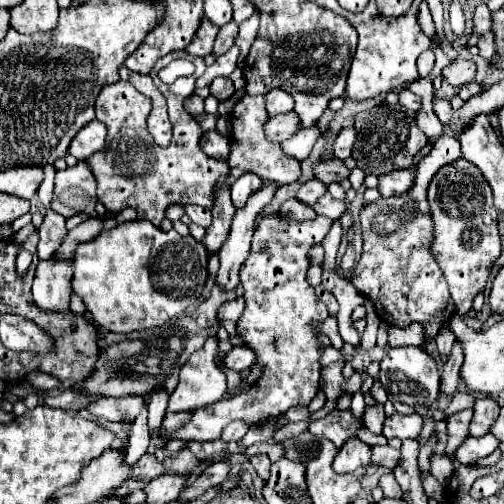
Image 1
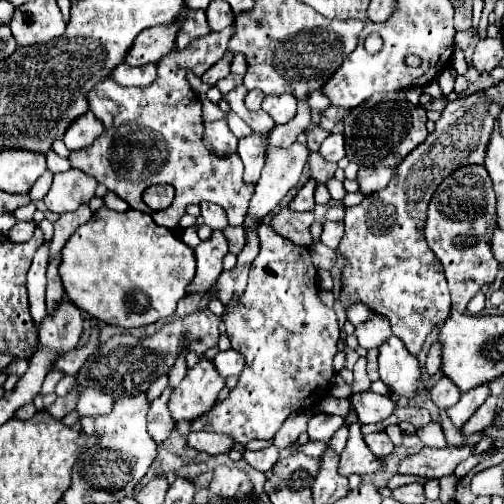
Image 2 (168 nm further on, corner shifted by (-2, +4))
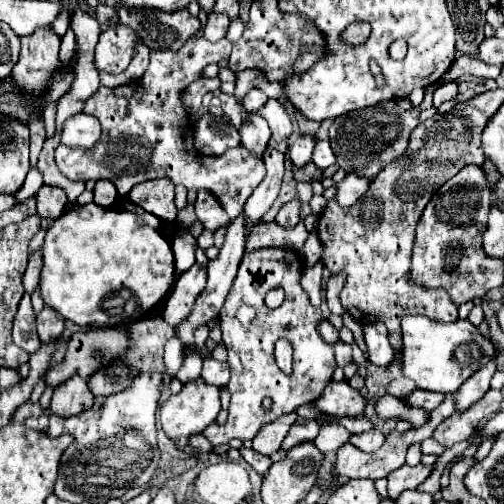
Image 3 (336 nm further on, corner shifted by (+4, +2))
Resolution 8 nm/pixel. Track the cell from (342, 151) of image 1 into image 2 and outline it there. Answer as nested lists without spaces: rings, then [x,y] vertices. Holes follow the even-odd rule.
[[[331,133],[319,149],[319,155],[323,155],[323,159],[327,161],[341,161],[345,157],[345,145],[343,145],[343,135],[341,133]]]

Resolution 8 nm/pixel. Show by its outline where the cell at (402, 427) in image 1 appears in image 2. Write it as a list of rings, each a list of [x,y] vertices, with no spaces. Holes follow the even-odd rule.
[[[373,391],[353,393],[349,397],[349,401],[353,403],[353,407],[355,407],[361,423],[377,423],[377,421],[383,421],[395,409],[395,403],[391,401],[391,397],[377,395]]]

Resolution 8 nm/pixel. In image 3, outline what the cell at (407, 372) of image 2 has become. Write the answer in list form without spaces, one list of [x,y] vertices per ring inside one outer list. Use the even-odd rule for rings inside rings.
[[[371,323],[363,327],[367,351],[369,351],[369,361],[377,367],[389,367],[395,361],[395,351],[389,345],[387,329],[381,323]]]

